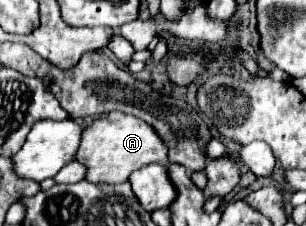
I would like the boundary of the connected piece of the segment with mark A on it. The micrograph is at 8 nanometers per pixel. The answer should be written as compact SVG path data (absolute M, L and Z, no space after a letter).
M112 112L112 120L102 116L82 130L76 160L86 166L86 182L120 184L126 182L128 176L142 166L148 166L152 162L162 166L168 164L168 150L150 124L124 112Z

